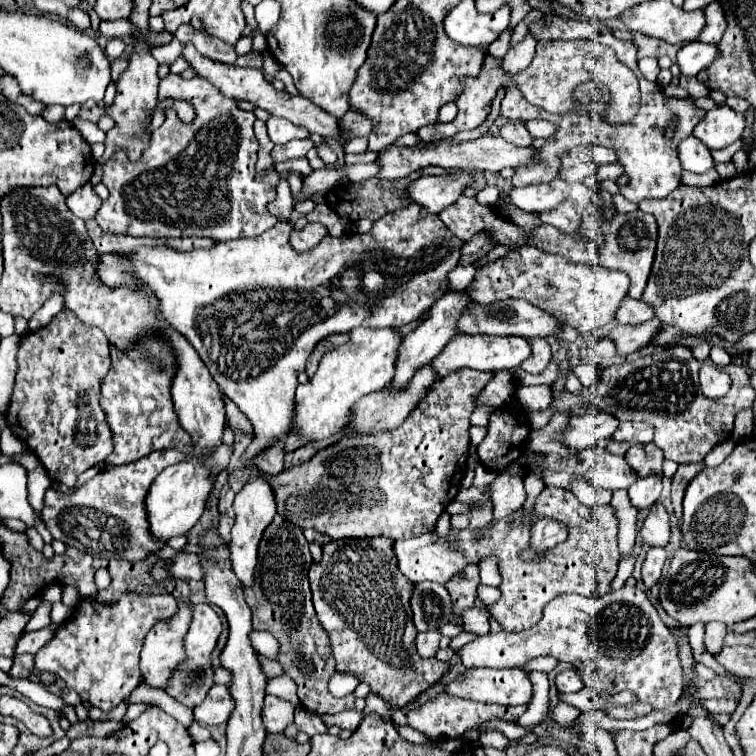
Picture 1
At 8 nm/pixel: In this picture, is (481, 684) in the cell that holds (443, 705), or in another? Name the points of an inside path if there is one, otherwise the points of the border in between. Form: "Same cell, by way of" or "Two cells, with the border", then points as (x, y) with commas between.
Two cells, with the border (446, 694), (451, 697), (473, 700), (476, 702), (486, 704), (502, 705), (505, 707), (519, 706), (528, 703)

